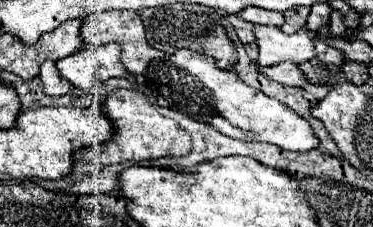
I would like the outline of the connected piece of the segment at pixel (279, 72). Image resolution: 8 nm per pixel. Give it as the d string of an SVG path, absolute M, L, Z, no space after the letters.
M284 62L278 66L270 66L270 68L260 68L268 78L278 80L282 84L290 84L290 86L304 86L306 76L300 72L298 64L292 62Z

